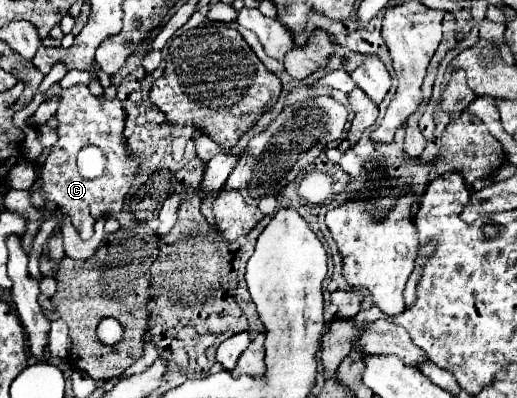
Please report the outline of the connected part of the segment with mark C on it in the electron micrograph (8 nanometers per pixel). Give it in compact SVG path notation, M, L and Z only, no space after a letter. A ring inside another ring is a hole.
M52 85L46 99L60 95L60 107L56 111L60 139L52 147L46 163L42 165L42 195L54 201L62 215L72 219L72 225L80 237L88 239L94 233L94 217L116 213L124 207L126 195L136 179L140 161L132 159L124 143L124 109L118 99L94 97L86 85L74 85L62 89Z

